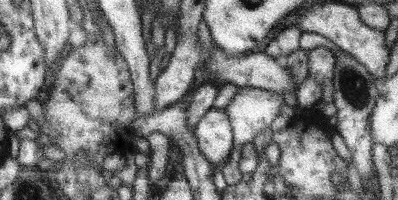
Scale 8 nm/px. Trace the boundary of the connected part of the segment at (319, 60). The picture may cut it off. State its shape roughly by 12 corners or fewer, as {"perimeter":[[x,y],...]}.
{"perimeter":[[309,50],[308,77],[322,84],[319,101],[333,102],[336,56]]}

